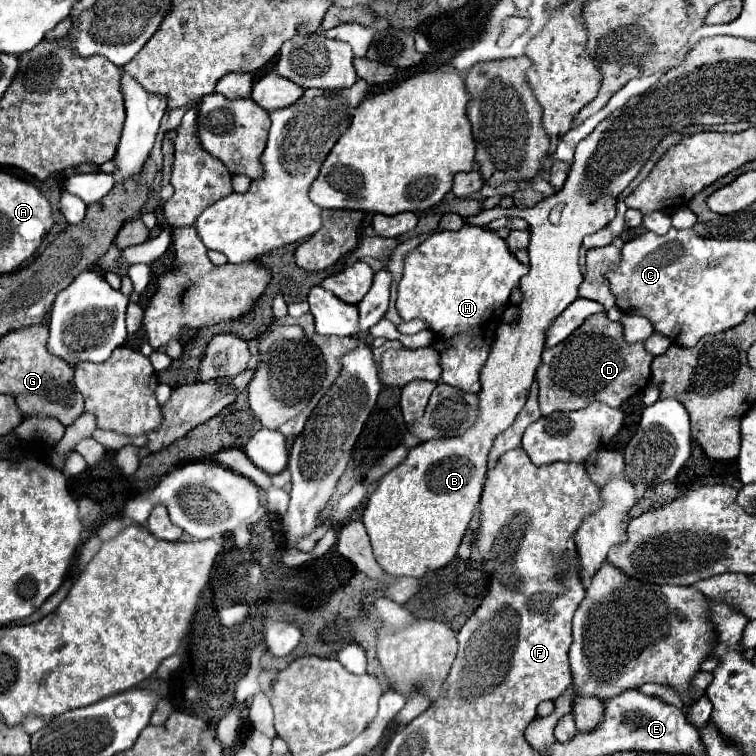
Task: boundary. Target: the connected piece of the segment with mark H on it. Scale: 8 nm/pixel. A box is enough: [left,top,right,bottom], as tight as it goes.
[395,226,529,394]

